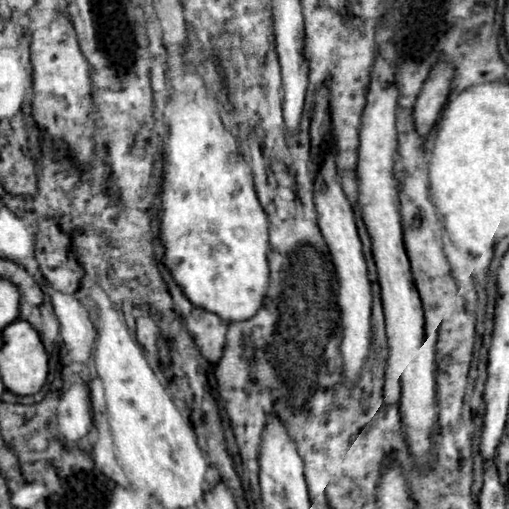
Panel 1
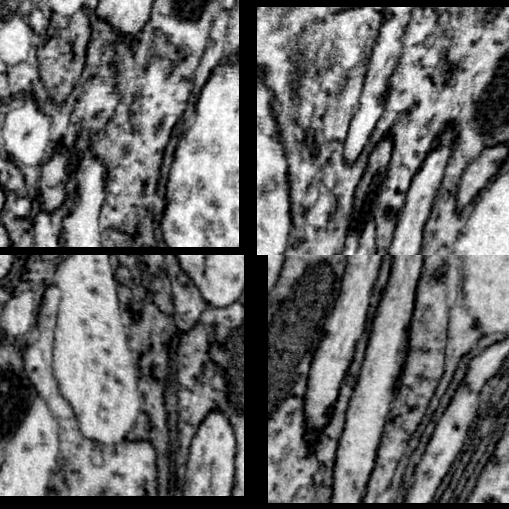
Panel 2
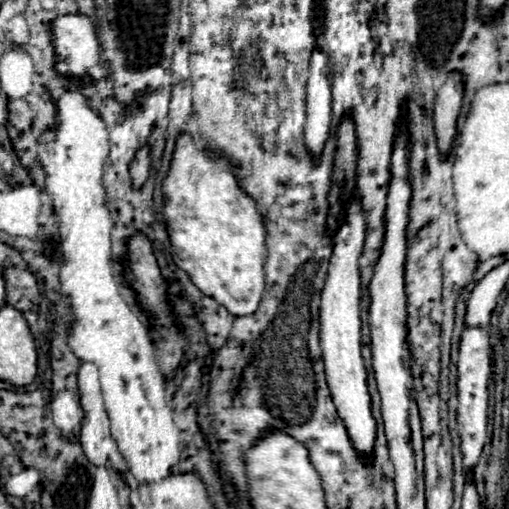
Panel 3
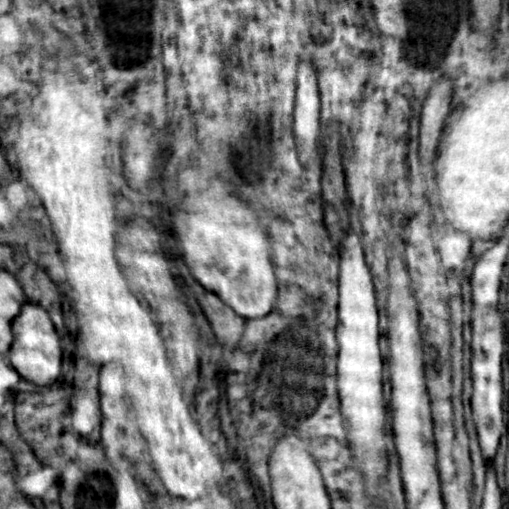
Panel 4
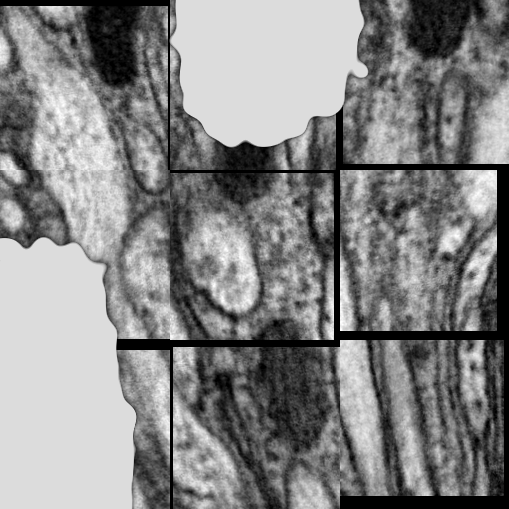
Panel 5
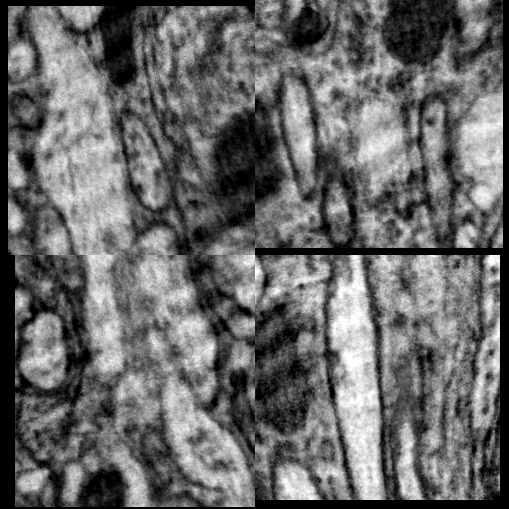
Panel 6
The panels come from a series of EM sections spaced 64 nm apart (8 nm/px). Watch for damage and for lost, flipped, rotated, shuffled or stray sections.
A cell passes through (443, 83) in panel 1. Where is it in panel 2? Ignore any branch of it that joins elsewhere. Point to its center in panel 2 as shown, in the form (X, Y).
(478, 174)

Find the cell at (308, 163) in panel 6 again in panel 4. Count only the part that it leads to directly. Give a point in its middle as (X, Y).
(307, 105)

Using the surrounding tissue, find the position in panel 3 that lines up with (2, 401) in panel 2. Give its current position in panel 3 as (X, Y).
(74, 487)

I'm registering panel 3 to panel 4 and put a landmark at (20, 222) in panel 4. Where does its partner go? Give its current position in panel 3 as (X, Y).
(24, 225)

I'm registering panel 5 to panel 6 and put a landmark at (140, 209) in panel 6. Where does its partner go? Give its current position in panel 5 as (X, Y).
(141, 194)

